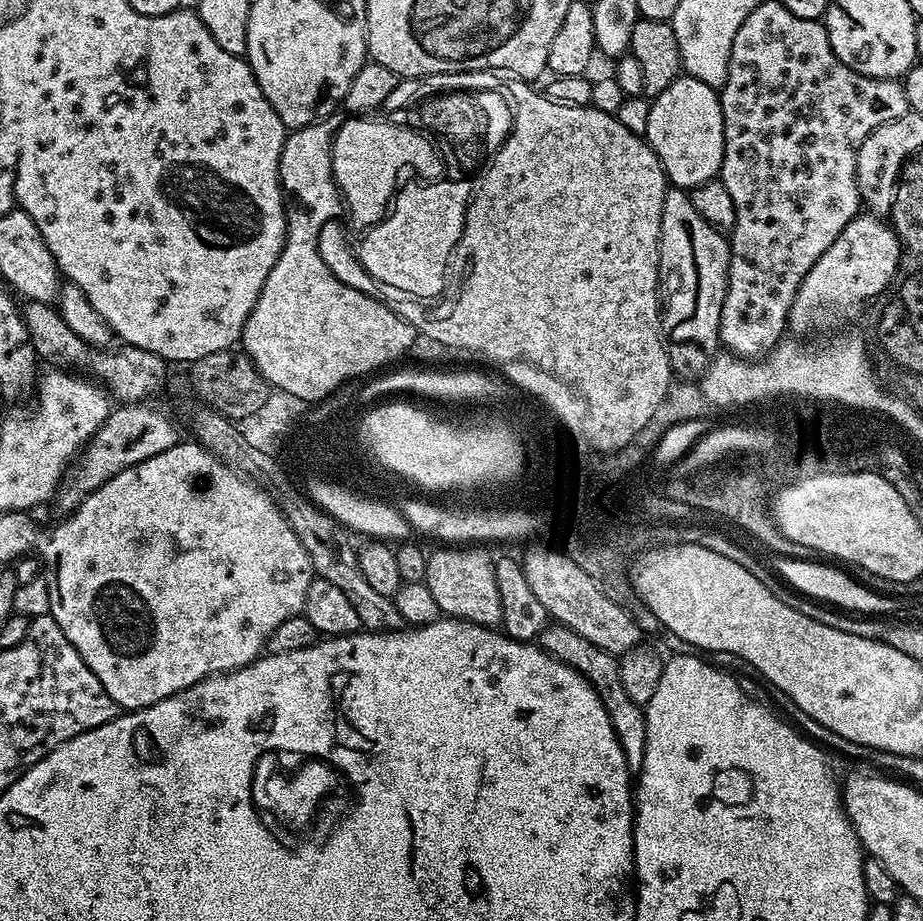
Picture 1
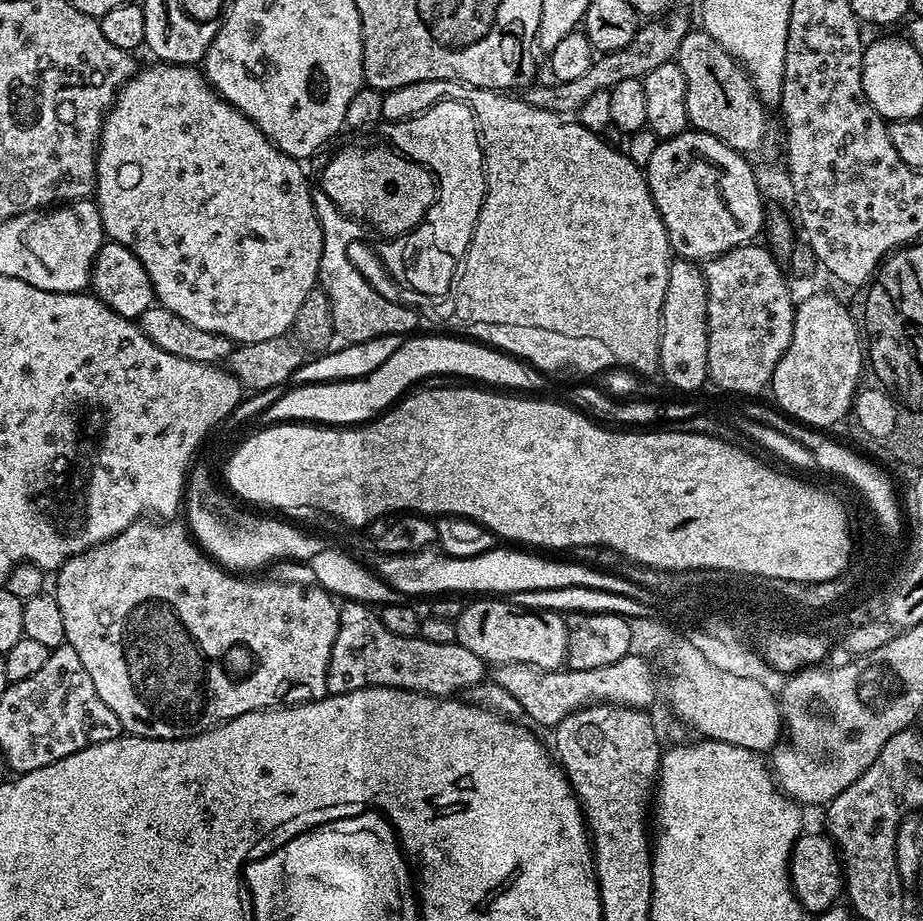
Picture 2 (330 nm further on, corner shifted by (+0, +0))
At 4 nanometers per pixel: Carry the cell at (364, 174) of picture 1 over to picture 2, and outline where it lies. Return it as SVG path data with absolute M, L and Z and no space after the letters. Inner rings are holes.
M377 146L338 151L325 166L318 184L340 211L370 222L381 237L395 236L416 223L432 199L431 181L420 168L401 157L381 152Z

